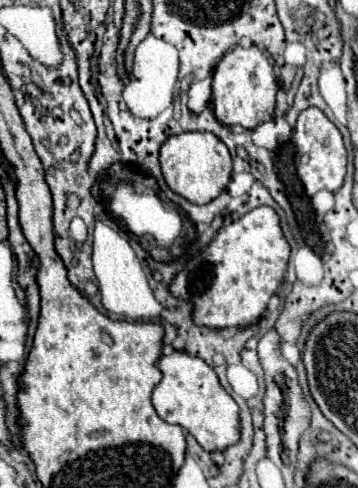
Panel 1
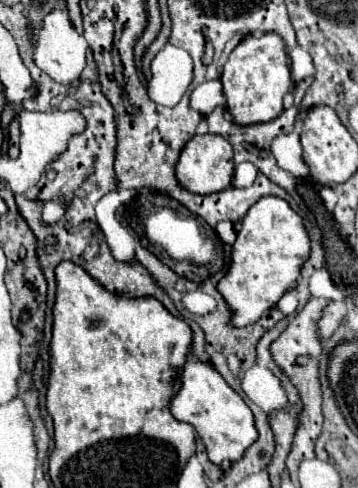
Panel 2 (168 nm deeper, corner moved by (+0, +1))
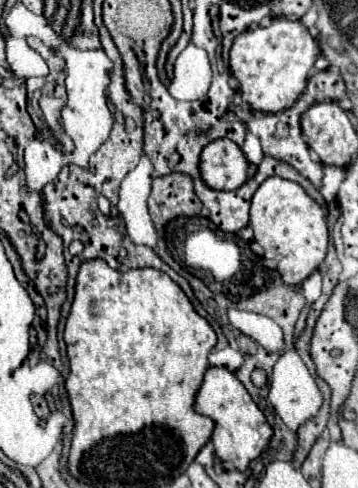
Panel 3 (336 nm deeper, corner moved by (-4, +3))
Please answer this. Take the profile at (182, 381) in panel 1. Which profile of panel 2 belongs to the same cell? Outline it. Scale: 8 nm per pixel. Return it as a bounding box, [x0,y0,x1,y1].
[170,362,258,464]

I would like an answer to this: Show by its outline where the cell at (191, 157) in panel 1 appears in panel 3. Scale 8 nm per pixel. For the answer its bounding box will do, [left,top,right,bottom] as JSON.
[200,138,248,190]

